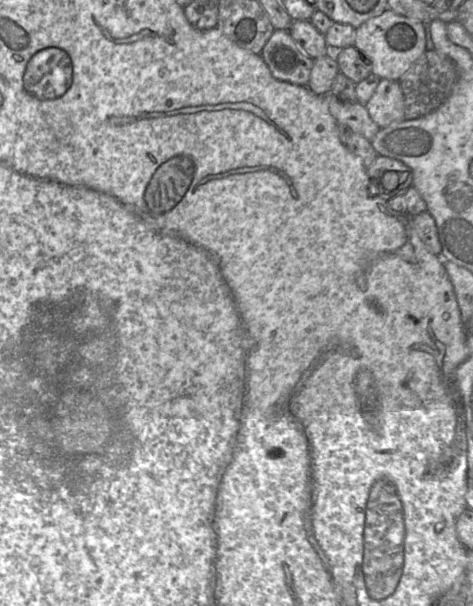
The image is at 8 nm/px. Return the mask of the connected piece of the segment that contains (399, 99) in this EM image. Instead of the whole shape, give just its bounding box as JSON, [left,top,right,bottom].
[364,78,405,128]

